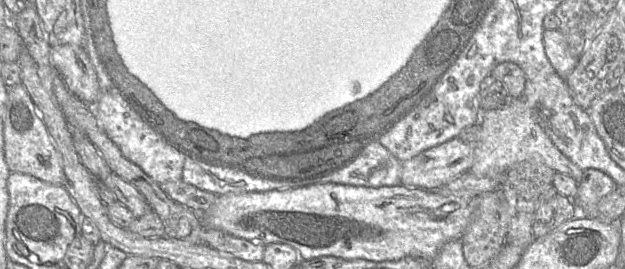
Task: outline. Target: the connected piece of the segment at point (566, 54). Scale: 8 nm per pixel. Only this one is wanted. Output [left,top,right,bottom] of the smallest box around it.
[543,29,579,79]

